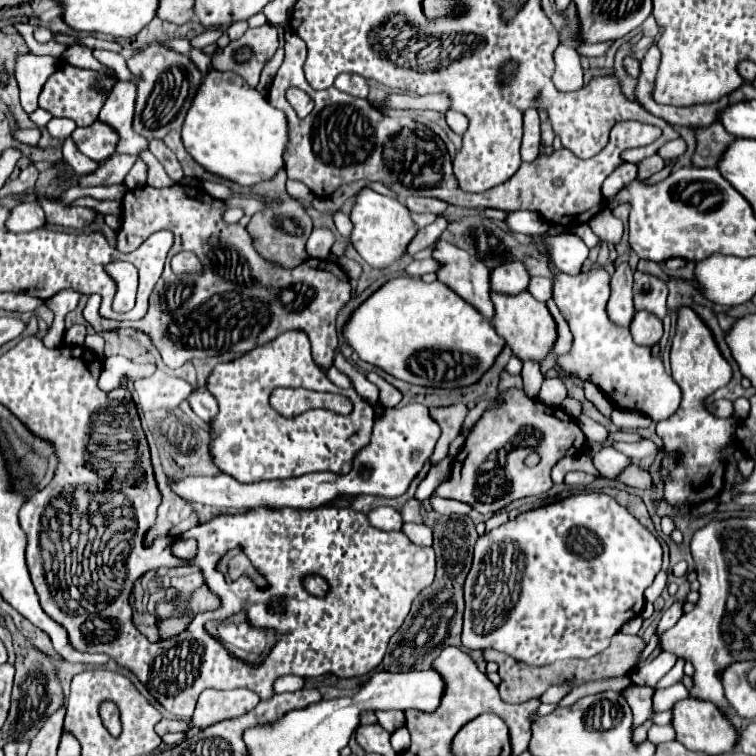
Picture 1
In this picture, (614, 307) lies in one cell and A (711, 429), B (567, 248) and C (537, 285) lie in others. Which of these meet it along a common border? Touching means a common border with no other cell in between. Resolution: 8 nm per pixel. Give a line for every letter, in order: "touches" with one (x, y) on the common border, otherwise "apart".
A: apart
B: apart
C: apart

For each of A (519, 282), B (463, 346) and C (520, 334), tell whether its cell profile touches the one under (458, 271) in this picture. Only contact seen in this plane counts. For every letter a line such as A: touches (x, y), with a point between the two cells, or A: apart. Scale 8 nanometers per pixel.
A: touches (489, 280)
B: touches (463, 299)
C: touches (492, 304)

